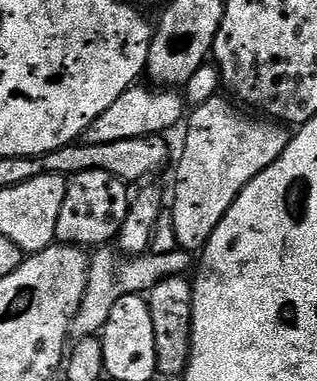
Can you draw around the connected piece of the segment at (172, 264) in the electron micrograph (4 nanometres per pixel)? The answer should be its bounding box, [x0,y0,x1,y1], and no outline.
[72,250,194,337]

